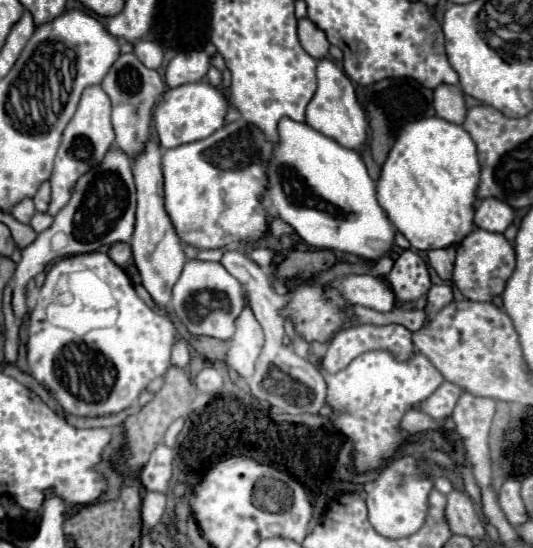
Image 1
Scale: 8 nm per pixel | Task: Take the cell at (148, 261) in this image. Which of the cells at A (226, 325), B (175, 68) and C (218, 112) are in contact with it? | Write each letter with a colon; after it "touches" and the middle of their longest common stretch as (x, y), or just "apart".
A: touches (175, 283)
B: apart
C: touches (158, 144)

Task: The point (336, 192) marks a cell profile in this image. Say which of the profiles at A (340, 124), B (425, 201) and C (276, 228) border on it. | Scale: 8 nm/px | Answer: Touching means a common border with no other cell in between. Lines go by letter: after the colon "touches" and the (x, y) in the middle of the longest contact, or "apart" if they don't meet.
A: touches (332, 138)
B: touches (383, 209)
C: touches (283, 221)

